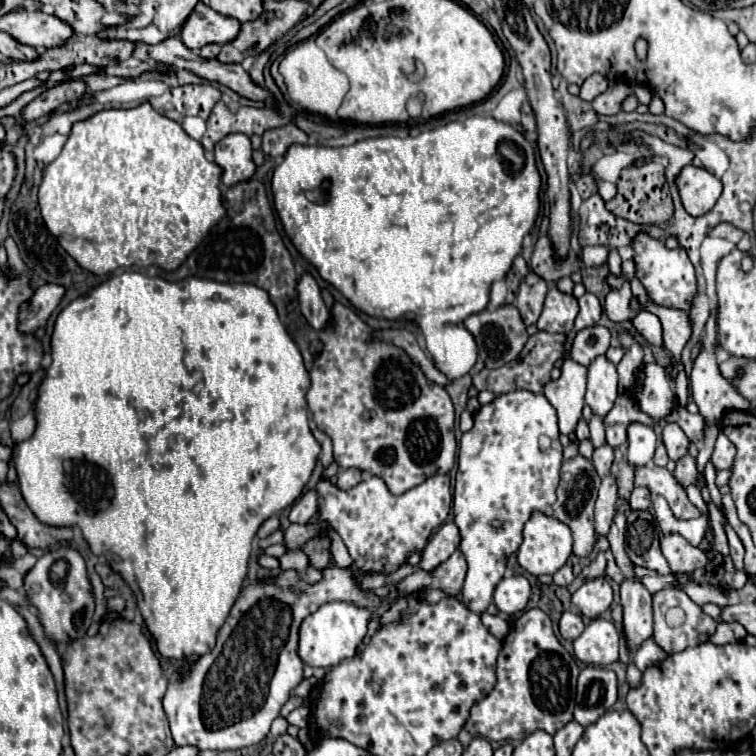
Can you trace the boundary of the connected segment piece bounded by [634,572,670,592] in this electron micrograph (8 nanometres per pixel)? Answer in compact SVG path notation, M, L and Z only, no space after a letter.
M634 572L634 576L636 576L636 580L638 580L638 582L642 582L642 584L644 584L644 588L648 588L648 592L662 590L662 588L668 588L668 586L670 586L662 576L644 576L644 578L640 578L636 572Z

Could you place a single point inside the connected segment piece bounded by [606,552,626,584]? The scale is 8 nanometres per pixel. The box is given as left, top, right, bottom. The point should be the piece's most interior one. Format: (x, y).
(612, 570)

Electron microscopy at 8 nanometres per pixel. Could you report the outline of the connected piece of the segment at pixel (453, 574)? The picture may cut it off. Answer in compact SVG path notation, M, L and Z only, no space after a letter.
M456 550L438 568L432 568L428 576L432 582L426 588L440 588L444 590L446 596L458 596L458 592L462 590L464 576L466 576L466 560L462 558L462 552Z

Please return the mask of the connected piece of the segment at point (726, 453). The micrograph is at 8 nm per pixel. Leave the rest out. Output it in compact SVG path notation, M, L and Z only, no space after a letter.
M720 434L716 438L710 462L714 464L716 470L724 470L724 468L730 468L732 460L734 460L734 446L732 446L732 442L724 434Z

